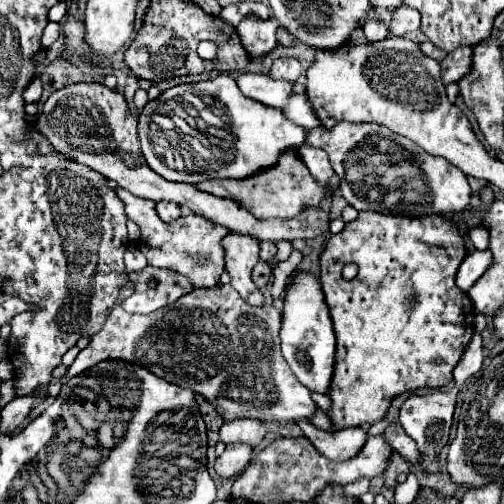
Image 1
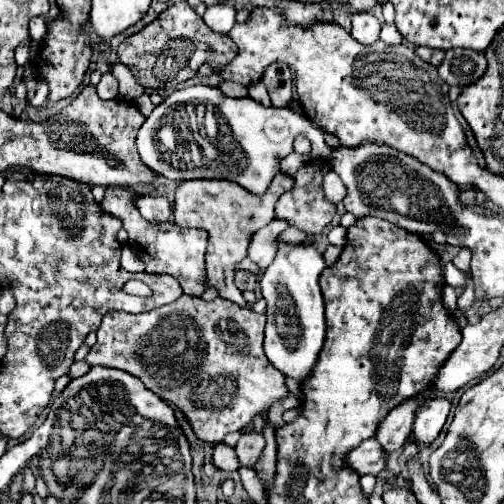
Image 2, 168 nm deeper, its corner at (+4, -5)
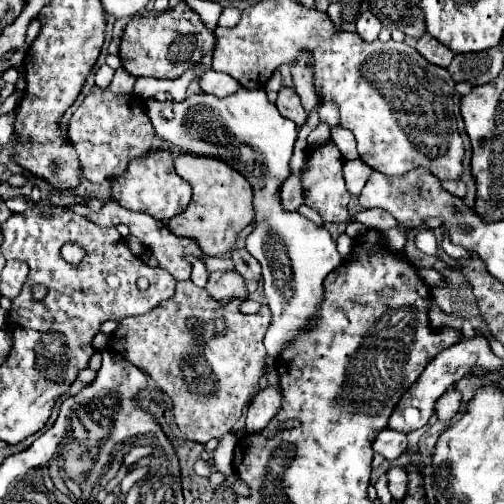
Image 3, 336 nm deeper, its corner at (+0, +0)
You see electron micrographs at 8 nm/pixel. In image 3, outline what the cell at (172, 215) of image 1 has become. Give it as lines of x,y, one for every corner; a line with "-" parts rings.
159,147
151,149
143,157
131,159
125,173
111,179
111,199
115,199
125,209
141,211
155,217
157,221
167,223
171,217
187,209
191,201
191,185
175,173
171,149

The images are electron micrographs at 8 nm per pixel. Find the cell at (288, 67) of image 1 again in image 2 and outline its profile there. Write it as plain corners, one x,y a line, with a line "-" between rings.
271,64
265,68
261,82
265,84
275,108
283,108
293,100
293,76
285,64

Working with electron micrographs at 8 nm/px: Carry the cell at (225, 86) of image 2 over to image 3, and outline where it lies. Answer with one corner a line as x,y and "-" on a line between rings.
211,69
205,71
197,81
199,81
199,89
203,93
211,93
215,97
227,97
227,95
235,93
237,89
241,89
239,83
235,83
231,79
231,75
223,75
223,73
211,71

